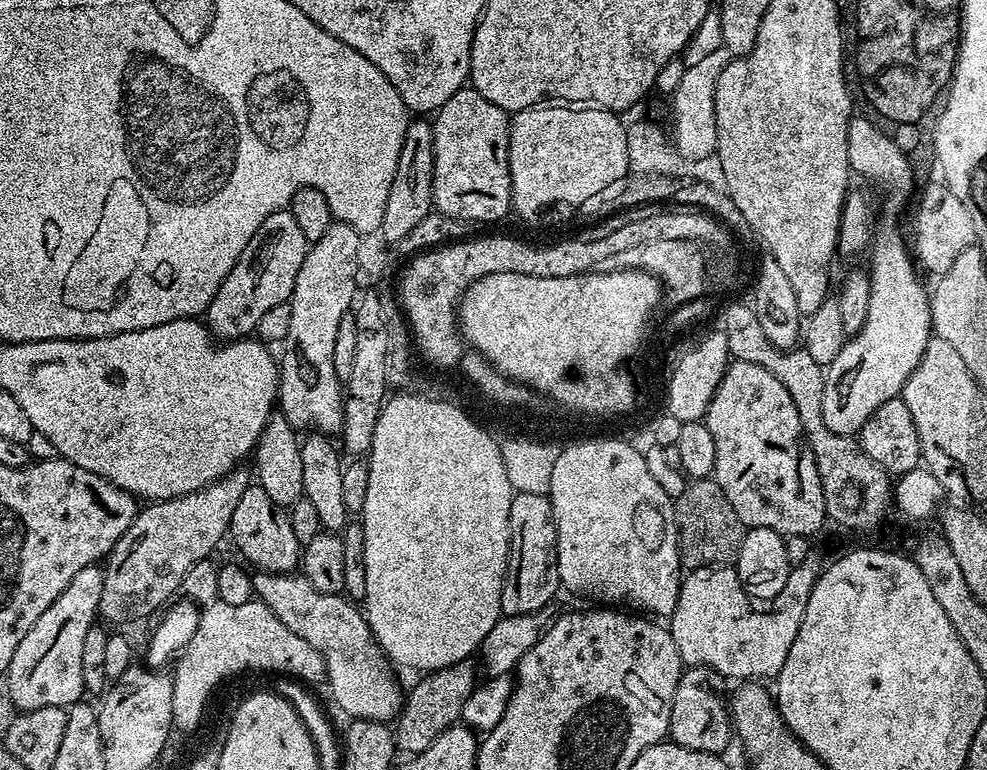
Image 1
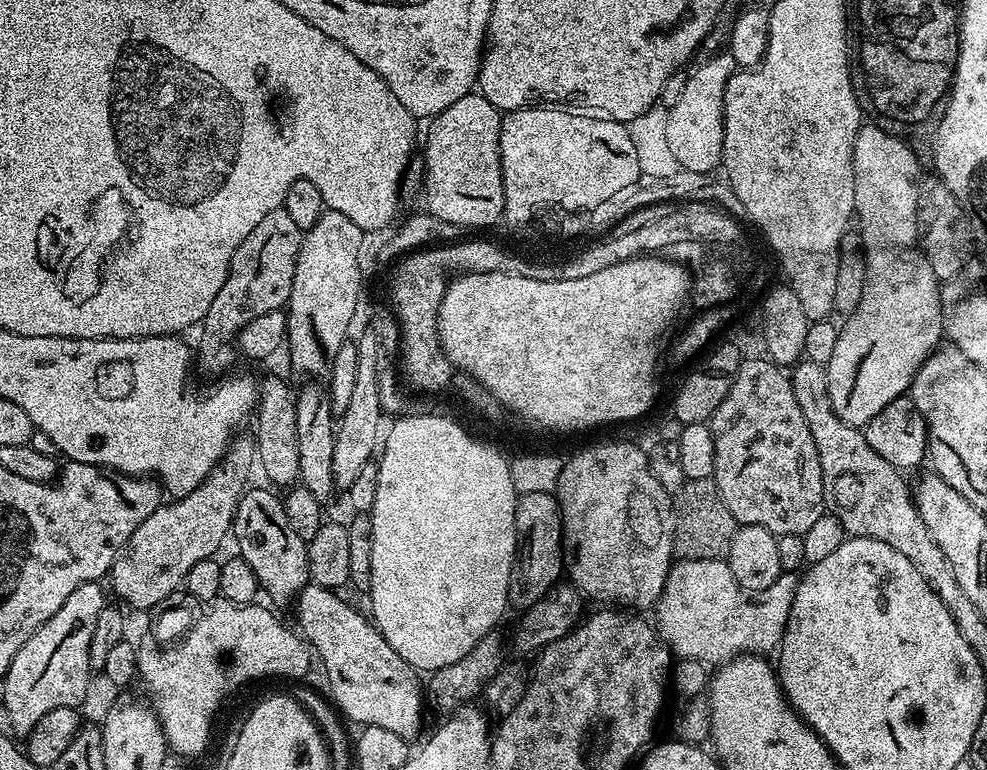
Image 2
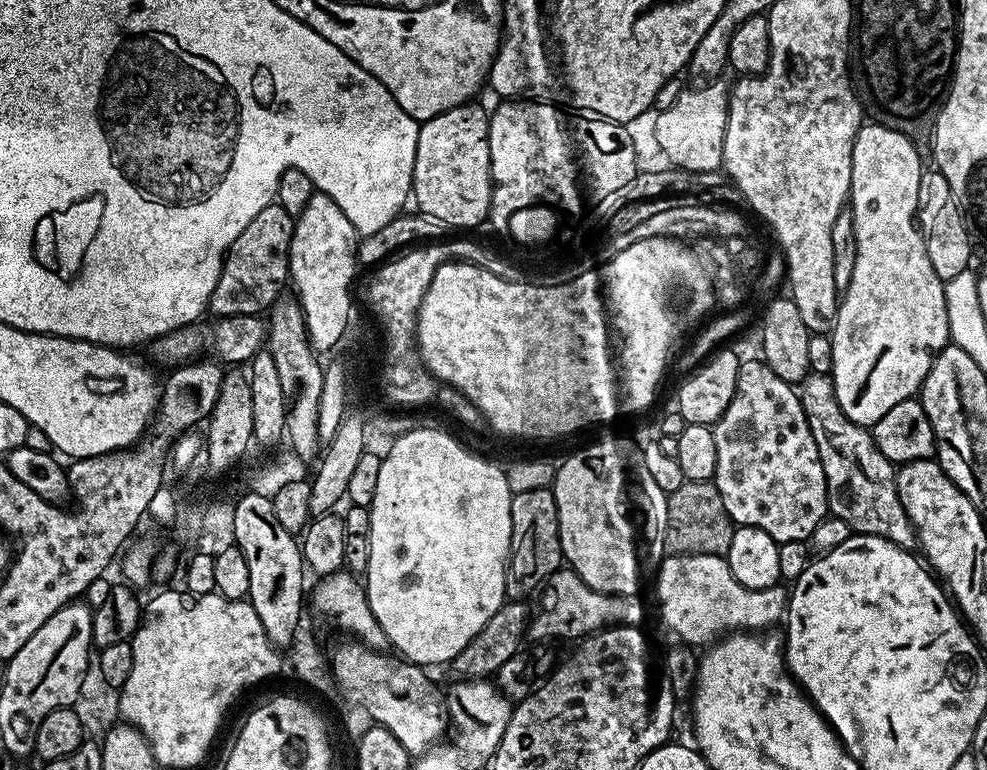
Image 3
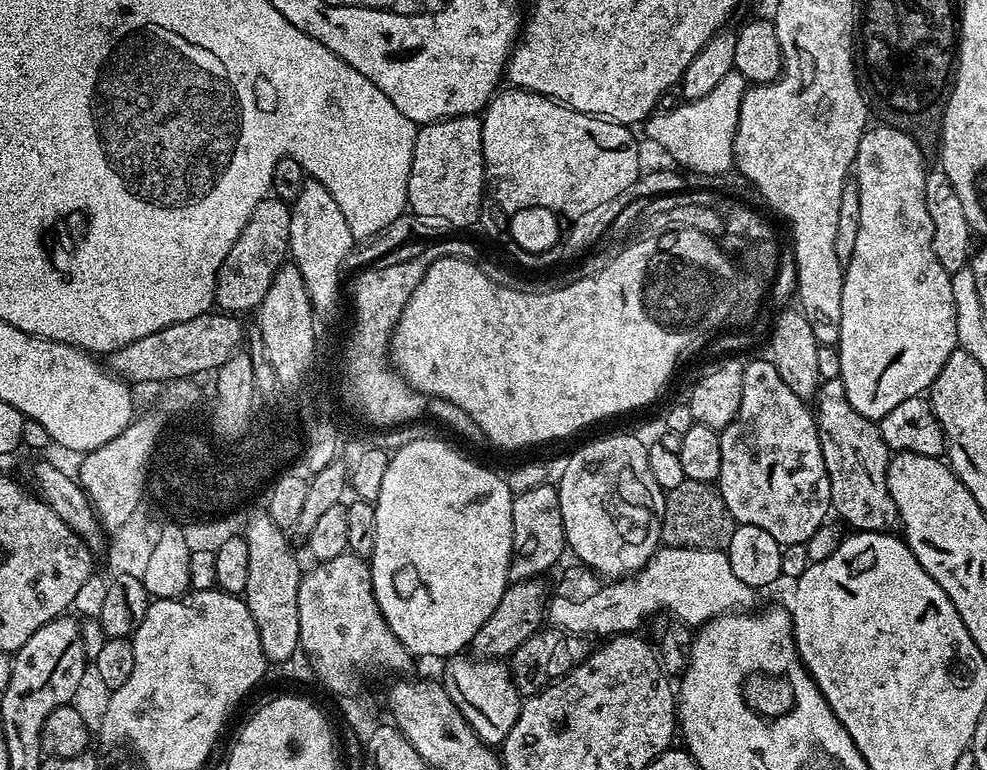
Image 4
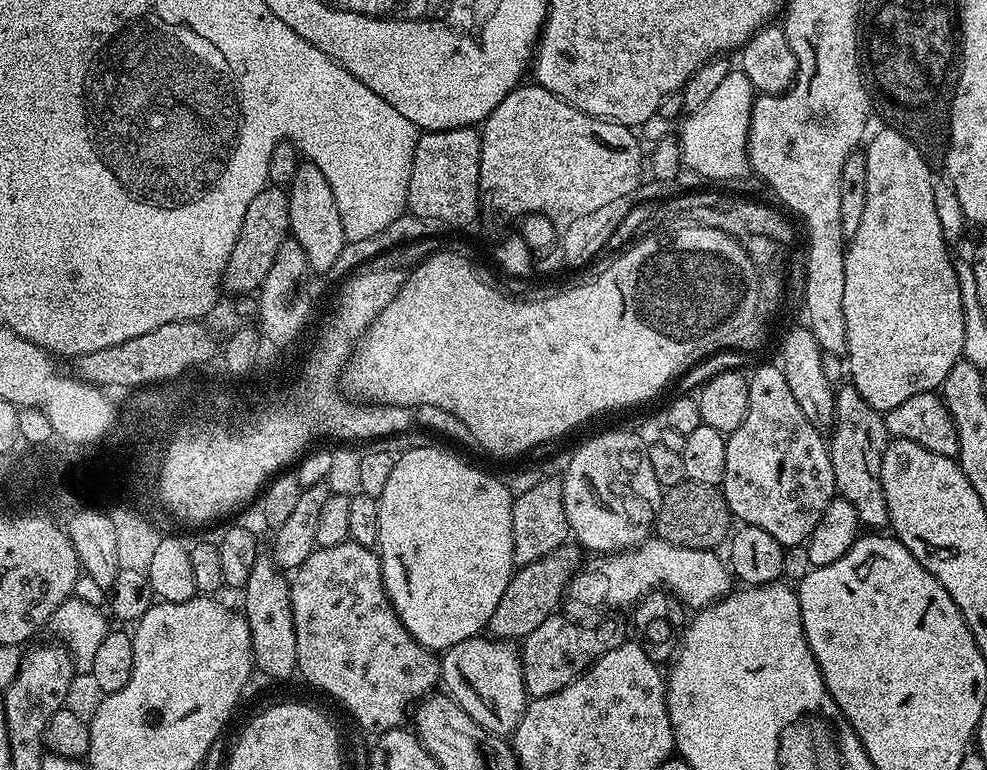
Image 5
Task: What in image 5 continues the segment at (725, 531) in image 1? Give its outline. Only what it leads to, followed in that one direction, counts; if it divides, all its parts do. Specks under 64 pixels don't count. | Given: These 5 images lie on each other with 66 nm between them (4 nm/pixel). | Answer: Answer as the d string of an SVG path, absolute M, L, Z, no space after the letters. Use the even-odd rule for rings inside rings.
M684 480L663 491L656 512L654 532L657 539L670 542L679 548L714 550L729 539L732 532L732 515L723 491L708 483Z

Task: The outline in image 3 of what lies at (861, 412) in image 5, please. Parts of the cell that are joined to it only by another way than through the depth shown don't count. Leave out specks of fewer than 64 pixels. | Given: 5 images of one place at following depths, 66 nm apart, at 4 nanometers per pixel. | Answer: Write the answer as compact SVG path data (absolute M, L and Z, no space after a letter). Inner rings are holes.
M811 371L805 380L798 385L802 410L806 414L806 422L810 422L810 434L814 434L814 446L818 446L818 458L822 458L822 470L826 474L826 490L828 491L828 511L837 516L844 524L849 524L853 533L862 536L877 536L894 542L900 548L909 550L917 547L916 531L898 498L896 485L897 465L892 464L878 450L869 429L858 426L842 414L842 406L838 406L838 398L834 390L831 375L823 376Z

